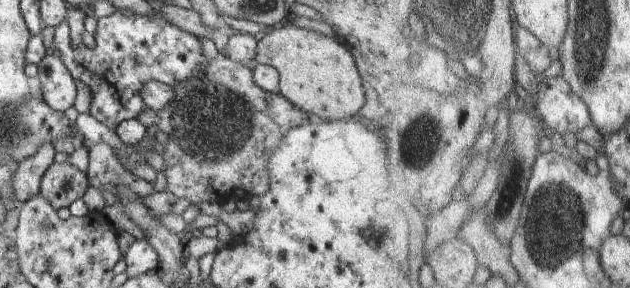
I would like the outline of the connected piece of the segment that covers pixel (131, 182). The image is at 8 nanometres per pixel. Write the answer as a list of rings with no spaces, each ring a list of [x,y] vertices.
[[[104,142],[91,145],[86,174],[91,187],[126,186],[139,197],[156,193],[150,182],[124,168],[112,147]]]

